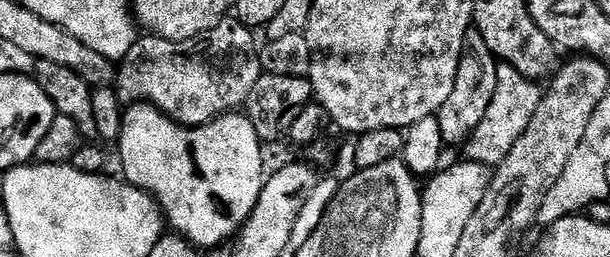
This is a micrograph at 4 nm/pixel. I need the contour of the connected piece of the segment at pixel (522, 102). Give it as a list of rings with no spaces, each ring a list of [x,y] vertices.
[[[497,63],[498,86],[494,86],[494,98],[490,98],[490,106],[486,110],[486,118],[478,122],[478,130],[462,145],[462,156],[465,160],[473,160],[479,164],[495,166],[504,161],[506,154],[514,150],[514,142],[526,134],[526,126],[530,126],[530,118],[534,118],[534,110],[538,110],[538,102],[542,88],[537,81],[528,80],[514,66]]]

